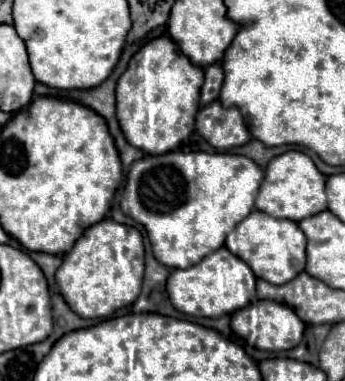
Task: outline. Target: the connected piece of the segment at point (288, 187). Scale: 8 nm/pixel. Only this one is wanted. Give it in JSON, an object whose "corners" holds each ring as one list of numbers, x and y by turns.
{"corners":[[286,151,274,157,266,167,266,177,260,185,260,193,256,197,256,209,276,217,302,221,326,209,326,177,316,169,312,159,302,151]]}

